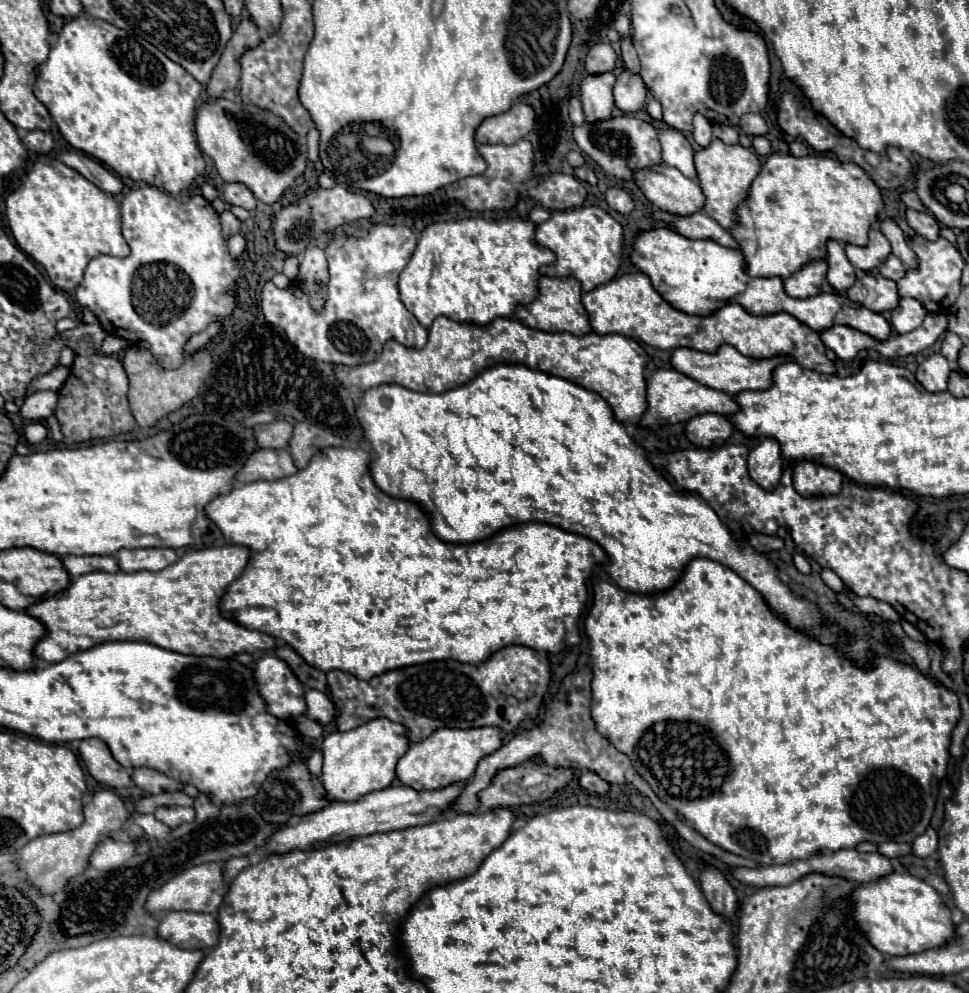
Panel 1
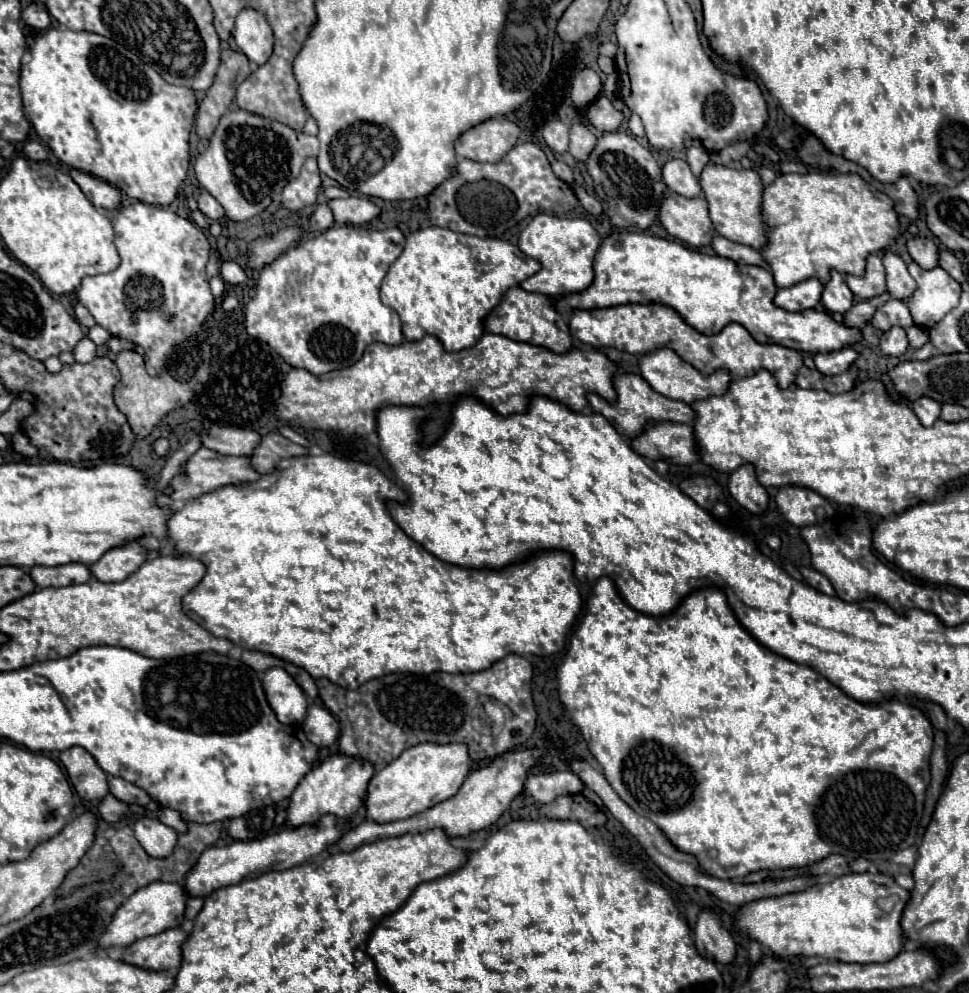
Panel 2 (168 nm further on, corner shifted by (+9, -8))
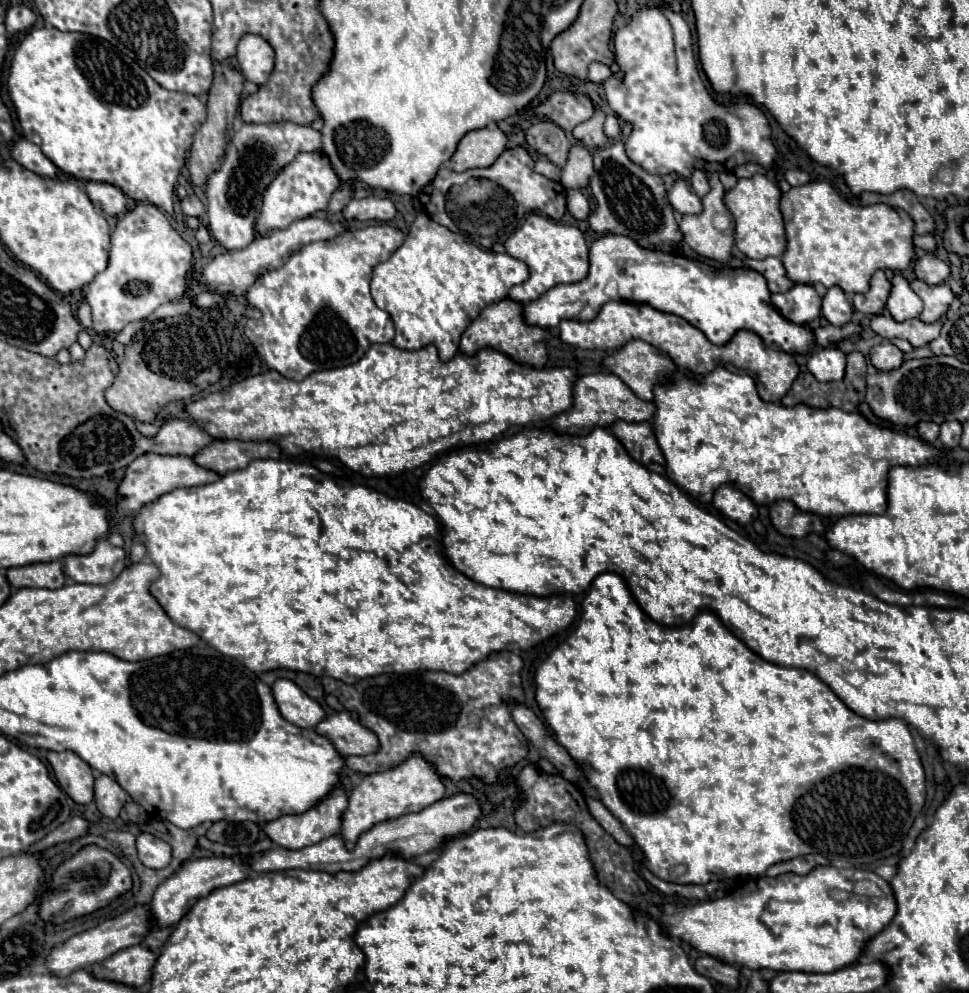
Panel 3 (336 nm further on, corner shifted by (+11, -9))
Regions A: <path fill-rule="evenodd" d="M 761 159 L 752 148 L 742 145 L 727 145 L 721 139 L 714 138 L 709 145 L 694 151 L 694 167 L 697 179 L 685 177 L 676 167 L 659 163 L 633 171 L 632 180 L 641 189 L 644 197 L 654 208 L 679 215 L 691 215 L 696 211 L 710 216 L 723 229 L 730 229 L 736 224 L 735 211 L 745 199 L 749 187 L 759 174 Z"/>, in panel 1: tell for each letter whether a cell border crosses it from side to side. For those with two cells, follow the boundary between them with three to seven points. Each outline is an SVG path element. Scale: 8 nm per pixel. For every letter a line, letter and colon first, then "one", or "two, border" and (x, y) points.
A: two, border (697, 179), (700, 191), (704, 197), (702, 209)

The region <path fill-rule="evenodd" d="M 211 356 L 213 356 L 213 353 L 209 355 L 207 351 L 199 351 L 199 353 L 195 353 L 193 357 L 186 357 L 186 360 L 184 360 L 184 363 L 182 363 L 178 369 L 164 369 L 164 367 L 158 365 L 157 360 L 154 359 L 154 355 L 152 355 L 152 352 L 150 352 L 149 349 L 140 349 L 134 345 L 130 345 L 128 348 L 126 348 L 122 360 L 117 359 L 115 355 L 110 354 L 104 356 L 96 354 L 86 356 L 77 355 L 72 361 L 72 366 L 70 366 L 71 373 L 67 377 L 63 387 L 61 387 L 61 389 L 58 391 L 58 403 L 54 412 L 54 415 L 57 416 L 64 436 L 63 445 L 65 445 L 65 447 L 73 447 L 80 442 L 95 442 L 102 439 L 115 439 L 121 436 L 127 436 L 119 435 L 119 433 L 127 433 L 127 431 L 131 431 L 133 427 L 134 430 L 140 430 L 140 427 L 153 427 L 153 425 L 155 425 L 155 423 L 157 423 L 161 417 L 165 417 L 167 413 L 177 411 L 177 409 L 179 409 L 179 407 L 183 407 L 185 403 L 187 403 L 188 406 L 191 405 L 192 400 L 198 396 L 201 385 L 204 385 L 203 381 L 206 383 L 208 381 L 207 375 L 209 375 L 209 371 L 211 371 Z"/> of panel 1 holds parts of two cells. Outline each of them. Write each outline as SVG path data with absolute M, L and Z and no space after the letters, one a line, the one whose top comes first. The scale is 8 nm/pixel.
M134 345L128 346L122 358L122 366L129 378L128 402L130 411L135 418L137 429L140 427L153 427L161 417L167 413L177 411L185 403L191 405L192 400L198 396L203 381L207 383L207 375L211 371L211 356L207 351L199 351L193 357L186 357L178 369L164 369L158 365L157 360L149 349L140 349Z
M96 354L86 355L86 356L77 355L76 357L74 357L74 360L72 361L72 366L70 366L70 370L71 373L67 377L65 384L58 391L58 403L56 410L54 412L54 415L57 416L57 419L61 427L61 431L64 436L63 445L65 445L65 447L73 447L80 442L90 442L90 441L95 442L97 440L102 440L102 439L119 438L121 436L127 436L127 435L119 435L119 433L127 433L127 431L131 431L133 427L134 430L137 429L137 424L135 418L133 418L133 415L131 414L130 405L128 402L129 378L127 377L125 371L123 370L122 360L117 359L115 355L110 355L110 354L104 356L100 356Z

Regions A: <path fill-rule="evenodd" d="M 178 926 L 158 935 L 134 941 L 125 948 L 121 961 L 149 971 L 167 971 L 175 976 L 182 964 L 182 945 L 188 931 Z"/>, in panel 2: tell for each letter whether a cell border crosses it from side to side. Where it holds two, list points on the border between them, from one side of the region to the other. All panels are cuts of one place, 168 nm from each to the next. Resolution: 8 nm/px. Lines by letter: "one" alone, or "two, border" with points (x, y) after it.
A: one

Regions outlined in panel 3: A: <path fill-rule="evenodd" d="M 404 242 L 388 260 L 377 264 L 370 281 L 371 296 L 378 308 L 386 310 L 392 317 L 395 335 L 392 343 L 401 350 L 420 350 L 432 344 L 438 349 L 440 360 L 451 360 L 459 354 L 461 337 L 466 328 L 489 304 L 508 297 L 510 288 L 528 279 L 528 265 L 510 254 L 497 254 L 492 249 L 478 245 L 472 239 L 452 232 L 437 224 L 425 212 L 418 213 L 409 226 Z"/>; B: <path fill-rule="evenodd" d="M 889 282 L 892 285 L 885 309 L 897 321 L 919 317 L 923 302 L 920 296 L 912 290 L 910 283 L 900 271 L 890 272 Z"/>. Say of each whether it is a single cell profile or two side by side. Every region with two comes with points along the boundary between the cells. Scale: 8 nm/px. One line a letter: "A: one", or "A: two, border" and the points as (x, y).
A: one
B: one

